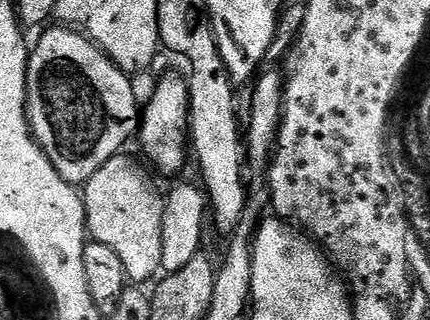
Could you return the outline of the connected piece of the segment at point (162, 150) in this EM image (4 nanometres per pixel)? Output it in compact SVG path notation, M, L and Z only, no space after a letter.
M170 74L158 82L158 87L150 94L150 99L145 99L144 109L140 114L140 125L136 130L136 142L142 145L146 158L163 174L170 178L182 170L182 165L188 162L188 127L190 125L190 89L186 86L186 78Z

